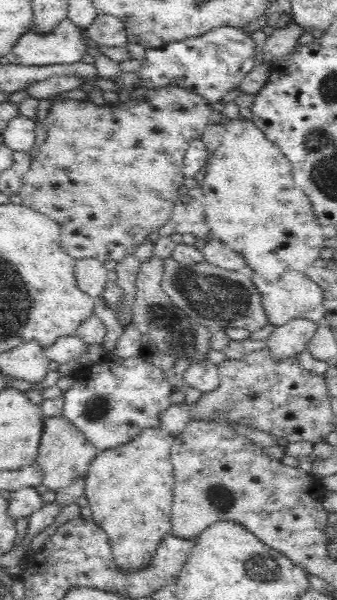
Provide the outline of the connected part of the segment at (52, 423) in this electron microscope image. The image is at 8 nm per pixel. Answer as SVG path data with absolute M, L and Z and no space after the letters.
M64 416L49 417L43 419L43 432L40 447L35 463L43 473L44 487L48 491L58 491L72 485L74 479L84 477L88 473L91 461L97 456L98 449L88 438Z

